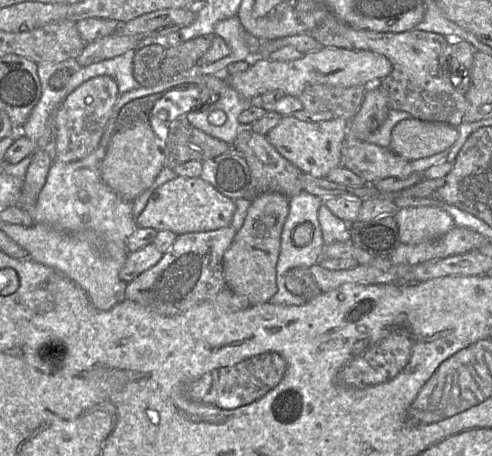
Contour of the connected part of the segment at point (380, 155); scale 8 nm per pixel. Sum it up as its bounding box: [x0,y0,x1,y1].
[341,136,413,184]

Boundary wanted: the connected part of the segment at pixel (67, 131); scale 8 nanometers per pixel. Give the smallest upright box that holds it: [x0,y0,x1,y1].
[55,76,120,162]

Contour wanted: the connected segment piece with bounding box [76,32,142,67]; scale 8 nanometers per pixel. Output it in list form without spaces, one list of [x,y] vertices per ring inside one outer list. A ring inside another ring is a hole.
[[[114,32],[87,43],[76,60],[79,66],[85,67],[120,56],[128,50],[136,51],[140,45],[142,44],[135,37]]]

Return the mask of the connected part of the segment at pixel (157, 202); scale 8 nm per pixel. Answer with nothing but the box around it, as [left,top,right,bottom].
[136,176,235,235]

